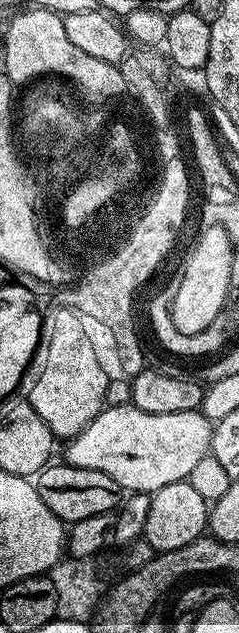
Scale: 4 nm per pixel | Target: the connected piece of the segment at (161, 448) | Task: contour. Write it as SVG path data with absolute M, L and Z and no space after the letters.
M130 404L126 406L107 406L81 433L79 433L79 435L77 435L77 437L70 439L70 441L66 443L67 458L65 458L65 462L66 465L76 466L77 468L89 468L97 472L105 472L105 476L109 476L113 479L124 491L154 492L165 488L165 484L173 484L174 482L186 480L189 476L189 472L193 472L193 467L195 467L206 454L211 453L212 433L213 423L211 419L203 414L202 409L190 410L189 412L169 412L169 416L153 416L153 412L141 412L141 408Z

